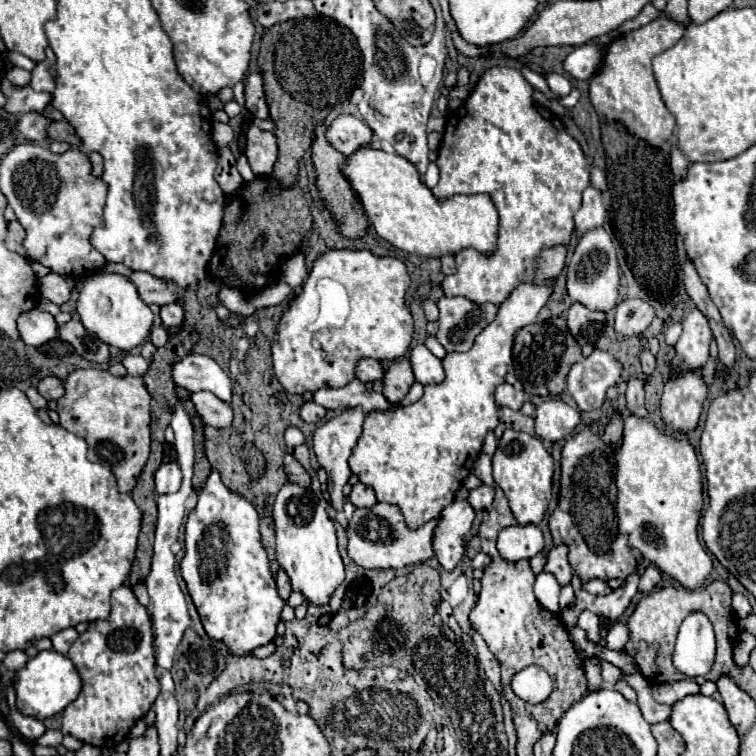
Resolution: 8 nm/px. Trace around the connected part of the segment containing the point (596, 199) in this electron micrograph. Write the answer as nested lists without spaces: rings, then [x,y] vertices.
[[[592,184],[582,192],[582,206],[574,216],[576,222],[576,234],[582,236],[584,232],[598,228],[604,224],[606,210],[602,204],[602,190],[594,188]]]

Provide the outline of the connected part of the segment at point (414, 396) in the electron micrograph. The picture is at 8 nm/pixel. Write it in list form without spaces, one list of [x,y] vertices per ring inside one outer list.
[[[416,382],[412,388],[410,388],[410,392],[400,400],[400,404],[396,404],[396,406],[406,406],[406,404],[414,404],[414,402],[418,402],[420,398],[422,398],[422,392],[424,392],[424,386],[420,384],[420,382]]]

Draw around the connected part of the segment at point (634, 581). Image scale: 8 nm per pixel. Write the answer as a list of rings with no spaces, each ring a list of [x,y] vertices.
[[[632,572],[626,582],[614,590],[612,594],[604,596],[604,598],[598,598],[598,596],[592,596],[588,594],[582,584],[578,582],[578,575],[574,574],[572,577],[571,585],[574,586],[574,592],[576,592],[576,604],[573,609],[564,610],[561,618],[564,625],[570,630],[577,625],[578,616],[584,610],[590,610],[594,614],[598,614],[600,618],[604,618],[604,622],[600,622],[600,642],[598,646],[604,646],[606,644],[606,634],[608,634],[608,628],[612,622],[618,622],[620,616],[626,612],[626,608],[630,606],[634,594],[638,592],[638,580],[640,580],[640,574]]]

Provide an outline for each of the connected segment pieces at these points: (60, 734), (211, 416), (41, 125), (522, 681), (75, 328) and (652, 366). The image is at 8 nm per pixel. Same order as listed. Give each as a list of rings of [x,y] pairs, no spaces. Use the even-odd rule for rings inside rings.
[[[130,586],[112,592],[112,612],[106,620],[90,622],[88,630],[70,646],[68,658],[80,672],[82,692],[62,712],[60,730],[47,730],[38,740],[42,746],[58,747],[65,735],[98,748],[114,748],[126,740],[130,728],[150,710],[160,684],[154,674],[154,632],[148,610],[136,600]]]
[[[196,392],[192,394],[192,402],[204,424],[214,428],[228,428],[232,424],[232,408],[218,400],[212,392]]]
[[[28,112],[28,114],[20,116],[18,132],[30,142],[40,142],[48,136],[50,122],[52,120],[48,116],[44,116],[44,112]]]
[[[528,666],[520,670],[512,680],[512,690],[522,700],[533,704],[533,701],[544,701],[552,692],[552,680],[540,666]]]
[[[72,318],[70,322],[60,326],[60,338],[90,362],[98,362],[98,364],[110,362],[108,346],[102,340],[98,340],[98,336],[88,332],[78,318]]]
[[[644,348],[644,350],[640,352],[640,362],[642,362],[642,372],[644,372],[646,380],[650,380],[650,376],[652,376],[654,370],[656,370],[656,358],[650,354],[648,348]]]

